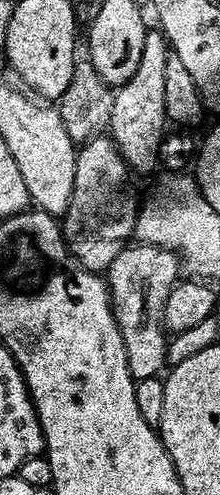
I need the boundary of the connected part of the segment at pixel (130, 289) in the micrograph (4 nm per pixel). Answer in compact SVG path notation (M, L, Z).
M132 243L121 247L120 253L110 262L106 269L106 283L108 298L126 346L128 369L133 380L138 381L160 376L160 367L166 364L170 340L164 326L164 306L178 280L178 256L158 245Z

